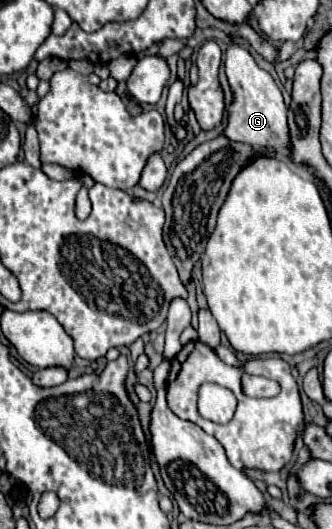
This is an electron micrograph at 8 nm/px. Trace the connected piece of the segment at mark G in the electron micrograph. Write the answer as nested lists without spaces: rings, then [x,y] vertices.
[[[229,45],[225,53],[225,73],[229,85],[235,93],[235,103],[229,109],[229,123],[225,135],[231,141],[251,143],[259,147],[269,147],[277,157],[287,159],[291,153],[289,147],[289,131],[287,131],[287,107],[283,103],[283,95],[273,81],[273,77],[263,71],[247,47],[243,45]]]

